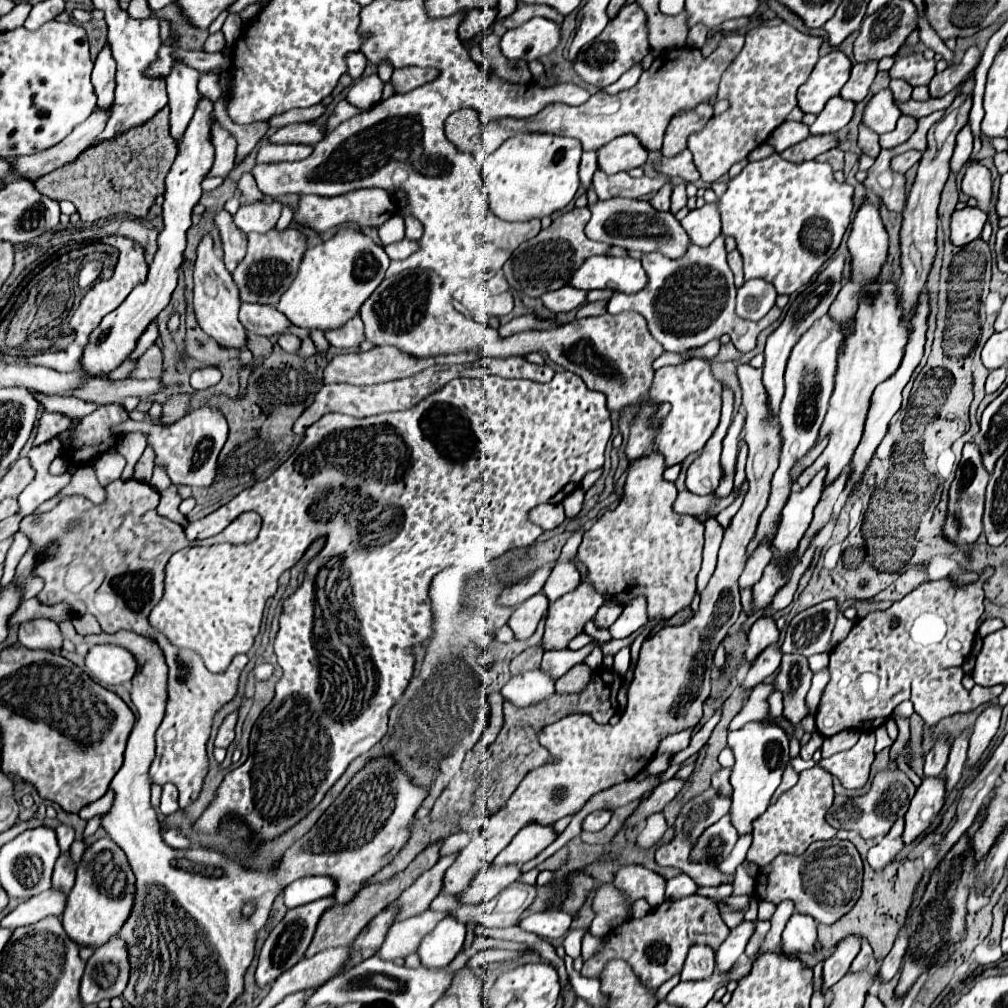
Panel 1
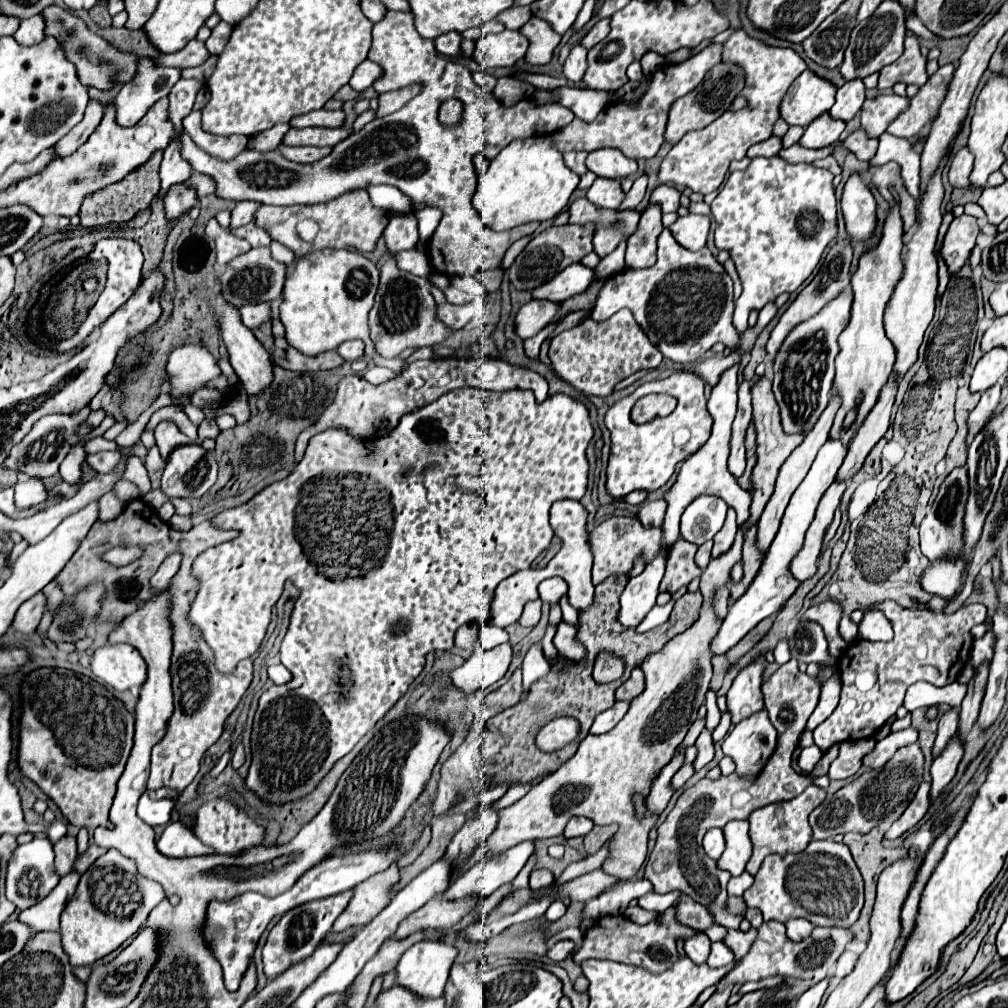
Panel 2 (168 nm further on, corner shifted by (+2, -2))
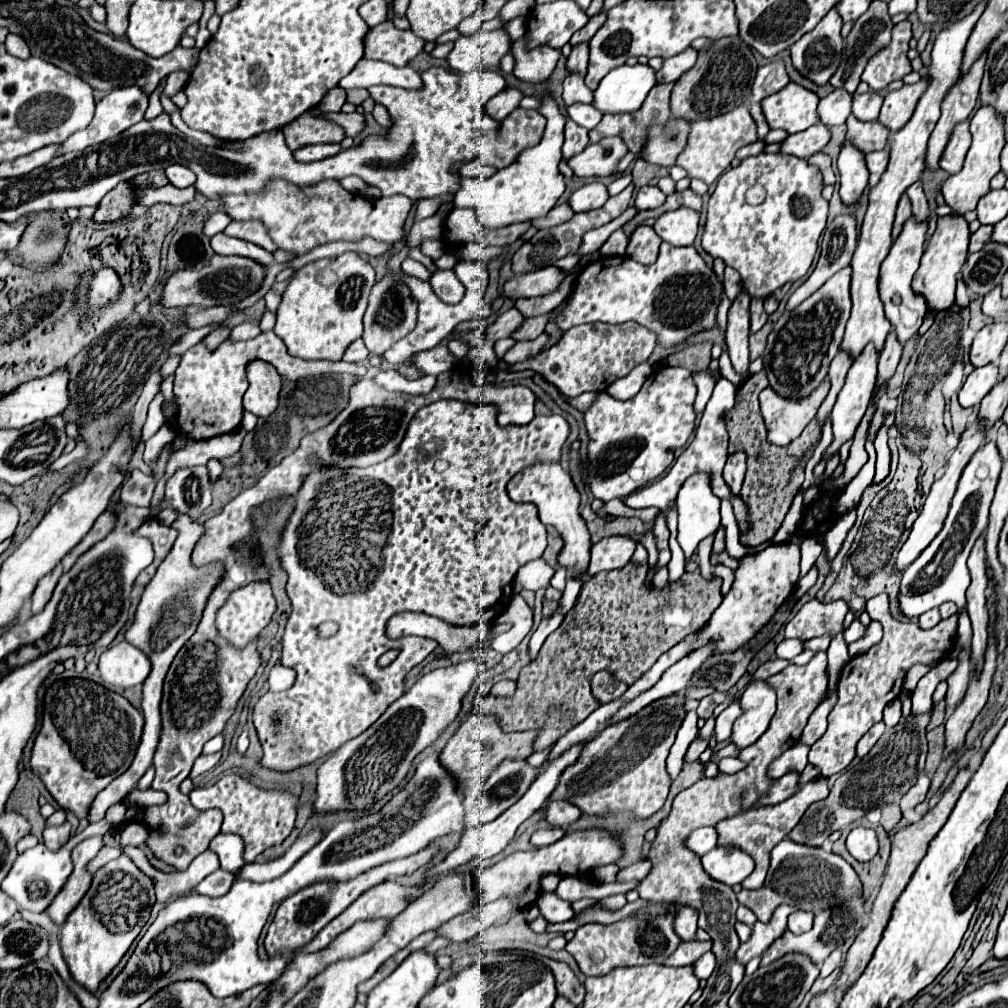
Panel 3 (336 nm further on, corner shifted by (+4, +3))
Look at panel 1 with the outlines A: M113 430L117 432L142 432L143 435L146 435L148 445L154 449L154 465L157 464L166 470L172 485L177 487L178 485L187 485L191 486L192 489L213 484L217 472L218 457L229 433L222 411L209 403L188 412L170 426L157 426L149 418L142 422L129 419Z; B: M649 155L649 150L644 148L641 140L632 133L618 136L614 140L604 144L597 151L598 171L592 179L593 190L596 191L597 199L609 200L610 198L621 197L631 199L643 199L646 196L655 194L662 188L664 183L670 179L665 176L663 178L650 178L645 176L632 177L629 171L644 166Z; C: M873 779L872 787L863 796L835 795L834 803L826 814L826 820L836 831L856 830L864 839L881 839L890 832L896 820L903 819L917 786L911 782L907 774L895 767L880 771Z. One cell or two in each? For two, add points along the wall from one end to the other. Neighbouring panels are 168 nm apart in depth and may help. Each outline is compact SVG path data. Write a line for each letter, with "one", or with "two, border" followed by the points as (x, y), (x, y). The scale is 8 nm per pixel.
A: one
B: two, border (599, 169), (608, 174), (620, 170), (628, 171)
C: one

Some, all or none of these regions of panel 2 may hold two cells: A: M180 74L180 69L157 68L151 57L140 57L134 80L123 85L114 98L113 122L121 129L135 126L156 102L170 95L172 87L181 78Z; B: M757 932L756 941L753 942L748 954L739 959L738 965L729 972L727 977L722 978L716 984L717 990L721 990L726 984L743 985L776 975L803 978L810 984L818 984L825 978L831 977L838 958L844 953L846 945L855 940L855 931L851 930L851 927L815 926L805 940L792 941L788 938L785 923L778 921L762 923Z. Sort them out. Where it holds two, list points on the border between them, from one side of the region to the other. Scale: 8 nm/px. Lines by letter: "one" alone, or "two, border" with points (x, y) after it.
A: one
B: one

